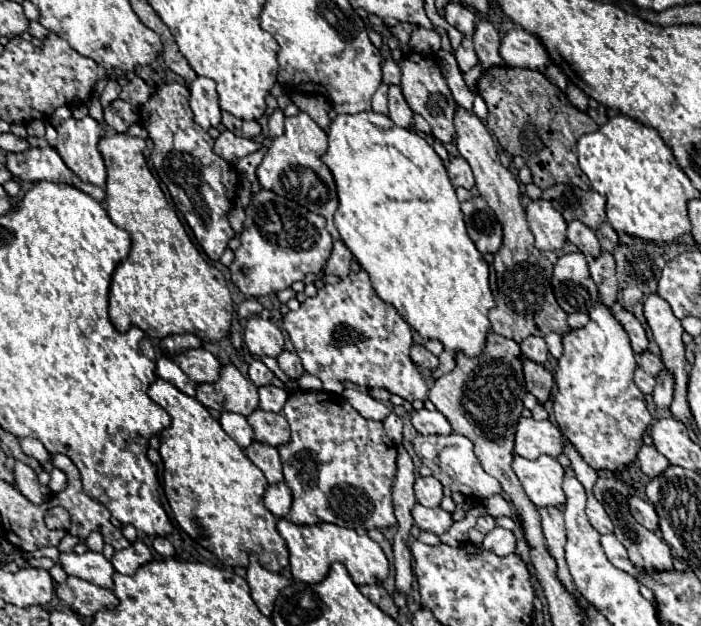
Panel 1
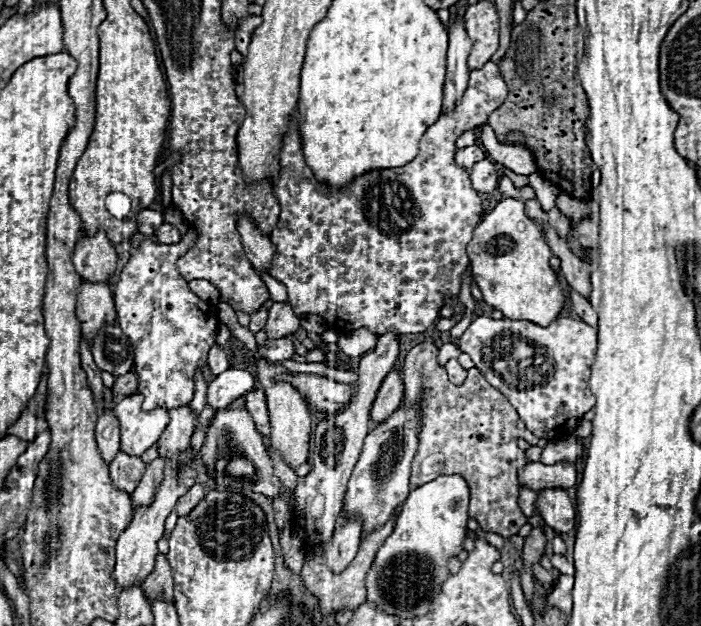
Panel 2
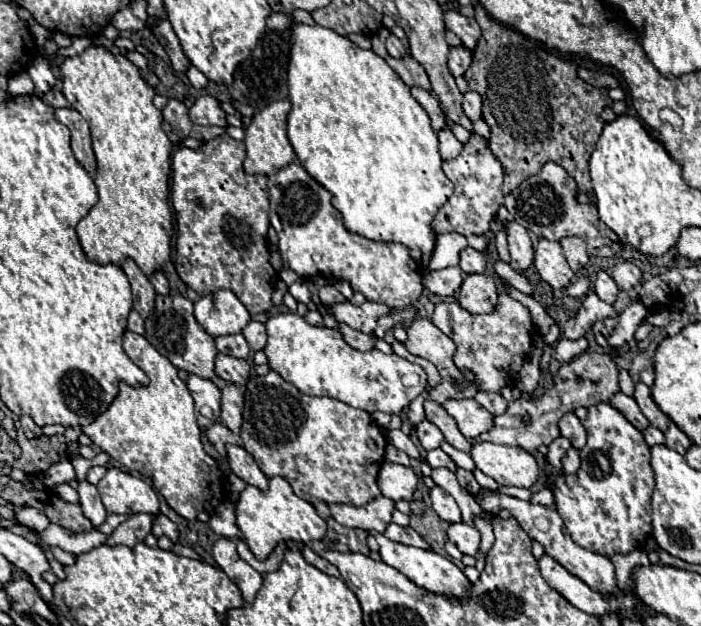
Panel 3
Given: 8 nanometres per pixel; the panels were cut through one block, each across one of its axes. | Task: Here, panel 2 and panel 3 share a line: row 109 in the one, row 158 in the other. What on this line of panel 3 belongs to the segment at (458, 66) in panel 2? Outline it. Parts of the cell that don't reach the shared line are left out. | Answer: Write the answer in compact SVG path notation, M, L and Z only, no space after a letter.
M448 128L438 132L438 140L440 140L440 156L442 156L442 160L456 158L462 152L462 142L458 142L456 136Z

